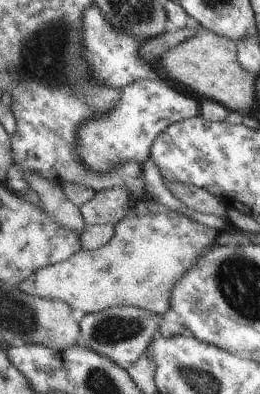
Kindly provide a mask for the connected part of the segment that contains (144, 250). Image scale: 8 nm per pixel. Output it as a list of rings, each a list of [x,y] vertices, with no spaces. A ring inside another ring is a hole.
[[[139,201],[126,217],[114,227],[114,235],[104,246],[94,250],[82,250],[65,262],[54,263],[38,269],[25,282],[19,285],[27,294],[41,298],[66,300],[80,315],[101,312],[118,306],[138,306],[166,315],[173,309],[173,290],[176,284],[196,266],[216,244],[219,230],[192,221],[188,215],[168,209],[156,203],[154,208]]]

